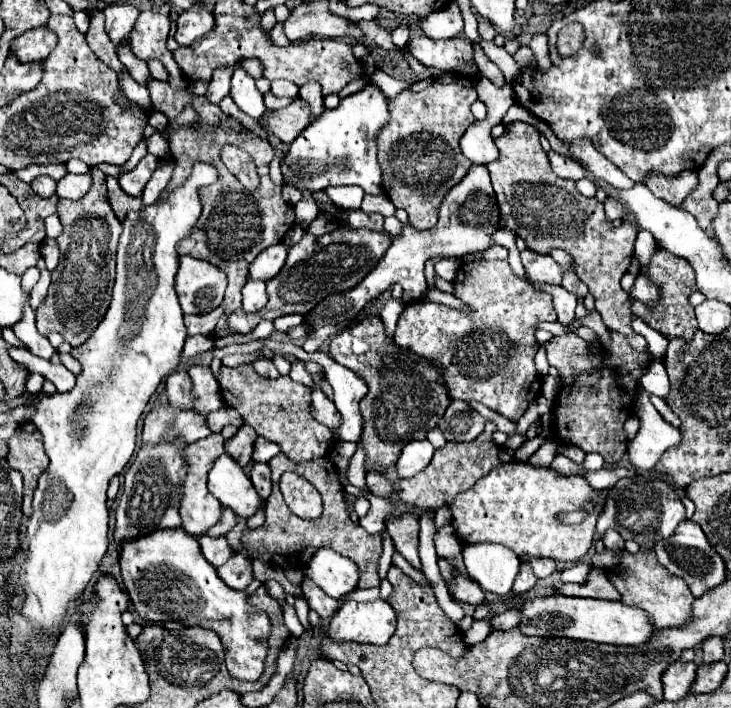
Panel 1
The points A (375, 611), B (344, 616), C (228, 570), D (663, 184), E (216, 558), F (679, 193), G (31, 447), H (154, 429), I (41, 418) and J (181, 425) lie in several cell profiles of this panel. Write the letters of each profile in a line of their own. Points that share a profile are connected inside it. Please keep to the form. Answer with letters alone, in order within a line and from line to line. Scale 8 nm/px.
A B
C
D F
E
G
H J
I

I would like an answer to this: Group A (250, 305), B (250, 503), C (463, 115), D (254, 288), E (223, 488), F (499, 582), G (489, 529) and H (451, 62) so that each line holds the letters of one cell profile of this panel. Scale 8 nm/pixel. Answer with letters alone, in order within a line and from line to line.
A D
B E
C
F
G
H

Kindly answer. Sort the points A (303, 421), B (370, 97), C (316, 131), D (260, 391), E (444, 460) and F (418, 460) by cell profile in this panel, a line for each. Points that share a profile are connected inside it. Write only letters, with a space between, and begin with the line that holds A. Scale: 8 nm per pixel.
A D
B C
E
F

